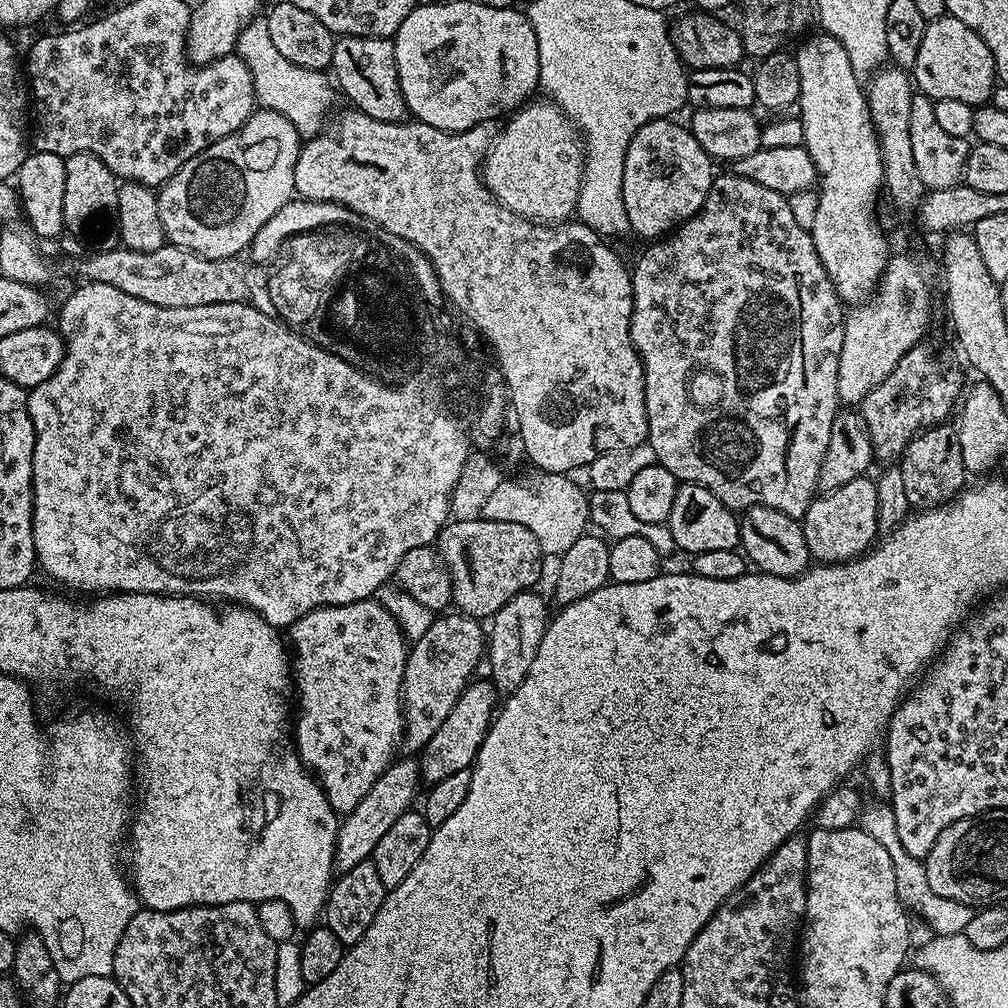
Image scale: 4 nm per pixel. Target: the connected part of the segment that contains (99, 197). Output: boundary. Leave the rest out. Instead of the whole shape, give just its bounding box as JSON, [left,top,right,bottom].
[62,152,120,245]

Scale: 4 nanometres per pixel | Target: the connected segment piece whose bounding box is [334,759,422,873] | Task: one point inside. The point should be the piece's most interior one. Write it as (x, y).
(361, 829)

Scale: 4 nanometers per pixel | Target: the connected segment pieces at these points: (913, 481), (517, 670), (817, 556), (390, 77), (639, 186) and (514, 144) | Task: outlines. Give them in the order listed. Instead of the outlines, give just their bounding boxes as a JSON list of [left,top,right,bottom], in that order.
[[898,423,966,509],[486,590,550,694],[802,475,880,564],[330,36,409,122],[622,118,714,242],[482,98,584,226]]

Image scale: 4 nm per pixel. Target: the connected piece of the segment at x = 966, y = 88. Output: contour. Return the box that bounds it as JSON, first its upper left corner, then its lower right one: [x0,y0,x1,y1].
[910,14,998,106]

